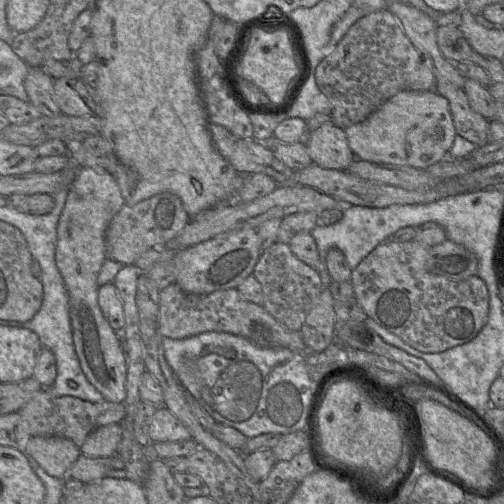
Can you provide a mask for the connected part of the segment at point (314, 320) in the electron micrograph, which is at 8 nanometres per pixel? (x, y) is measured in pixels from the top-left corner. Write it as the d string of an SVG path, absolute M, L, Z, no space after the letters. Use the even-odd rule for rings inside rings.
M323 288L300 329L309 353L320 353L335 340L334 325L335 301L330 290Z

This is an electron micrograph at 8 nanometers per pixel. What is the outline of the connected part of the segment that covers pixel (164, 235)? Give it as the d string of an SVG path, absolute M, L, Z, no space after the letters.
M162 192L133 206L123 205L111 220L106 232L106 256L125 265L135 261L149 249L161 249L188 224L190 216L182 201L171 192Z

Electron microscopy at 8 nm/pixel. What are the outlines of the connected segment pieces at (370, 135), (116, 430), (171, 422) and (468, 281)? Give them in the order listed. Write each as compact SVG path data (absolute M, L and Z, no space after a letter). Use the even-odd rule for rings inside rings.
M434 89L400 91L367 119L344 131L356 158L375 164L409 166L423 170L448 156L457 135L447 99Z
M119 424L99 427L87 436L80 447L81 454L92 458L112 457L118 454L121 438L122 430Z
M164 405L157 408L148 428L150 441L175 442L191 438L189 430Z
M386 240L353 269L350 281L354 297L368 317L415 349L425 353L436 353L469 342L479 333L488 319L489 292L485 282L477 275L454 280L429 272L427 257L430 248L415 240Z

